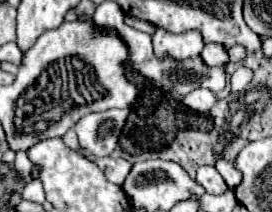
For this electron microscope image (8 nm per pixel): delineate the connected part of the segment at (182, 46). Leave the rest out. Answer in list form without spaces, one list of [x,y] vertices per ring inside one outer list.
[[[157,28],[153,34],[153,48],[157,56],[179,56],[179,60],[185,60],[187,56],[199,56],[205,42],[199,30],[189,30],[181,34],[171,34],[163,28]]]

